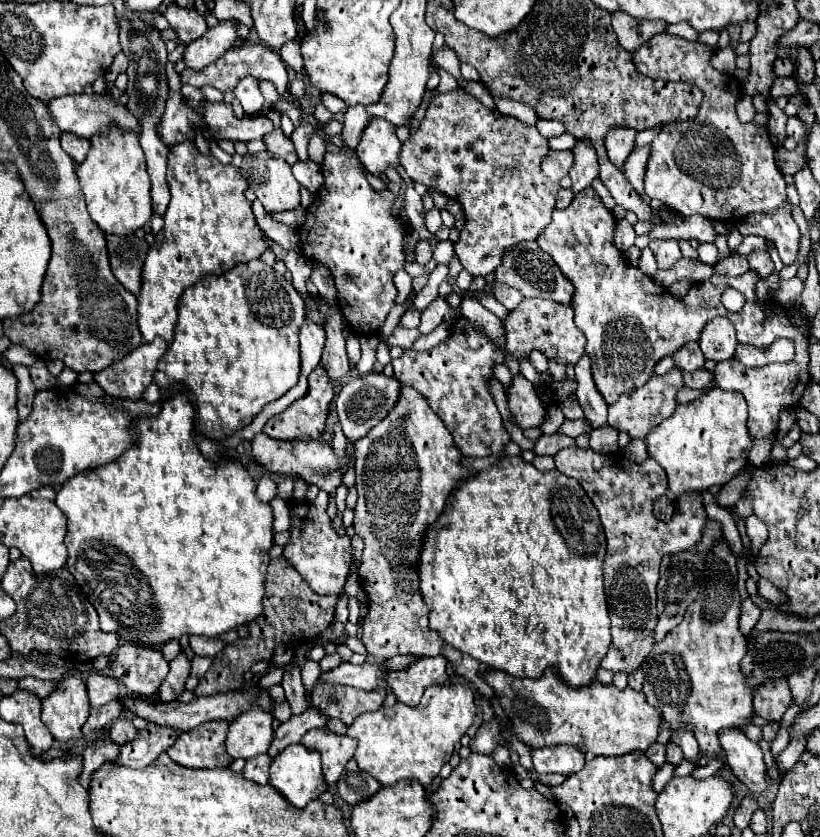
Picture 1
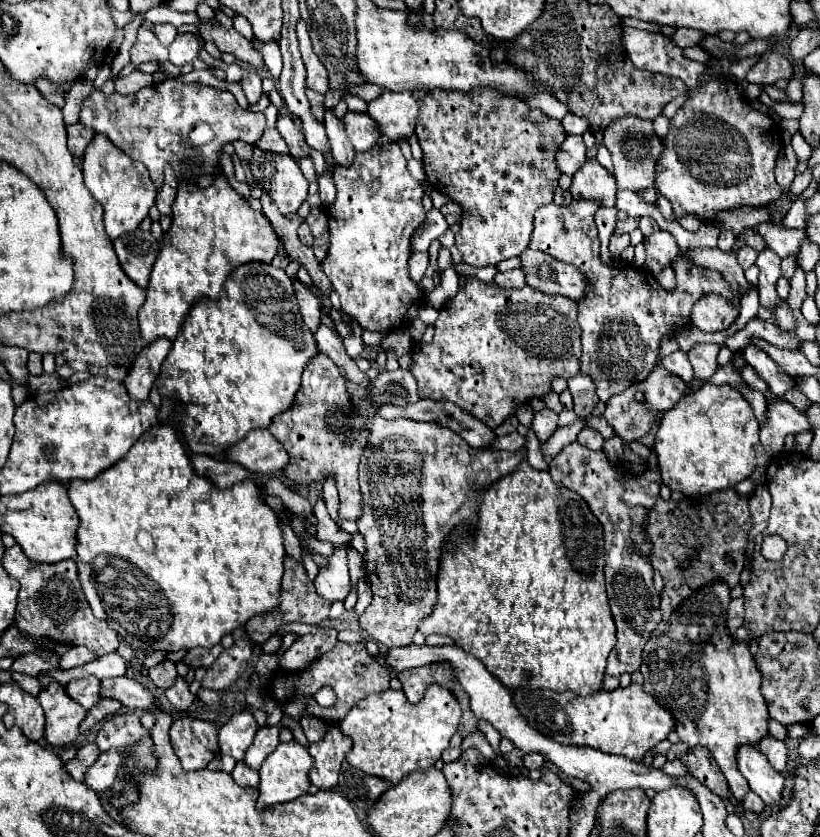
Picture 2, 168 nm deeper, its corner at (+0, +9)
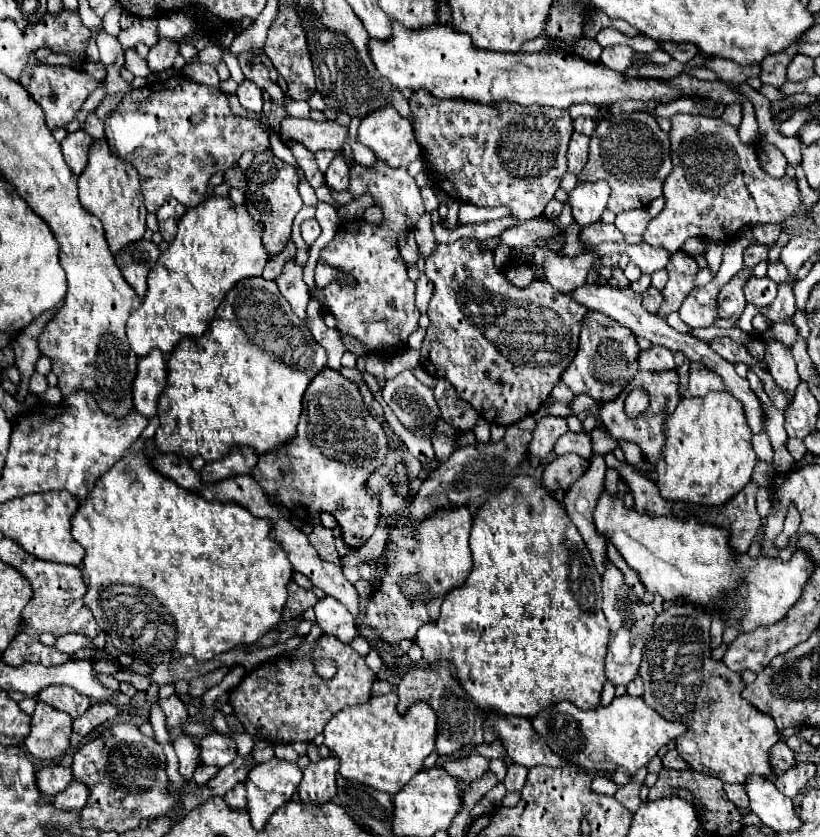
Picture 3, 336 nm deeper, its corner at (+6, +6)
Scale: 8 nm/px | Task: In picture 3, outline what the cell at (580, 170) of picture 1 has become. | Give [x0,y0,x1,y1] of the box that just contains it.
[570,182,610,226]

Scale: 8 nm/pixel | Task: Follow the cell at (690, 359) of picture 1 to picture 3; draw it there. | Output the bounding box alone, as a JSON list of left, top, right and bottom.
[688,362,724,398]

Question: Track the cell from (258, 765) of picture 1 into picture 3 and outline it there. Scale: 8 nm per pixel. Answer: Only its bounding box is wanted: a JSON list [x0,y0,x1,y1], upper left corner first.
[224,784,246,810]

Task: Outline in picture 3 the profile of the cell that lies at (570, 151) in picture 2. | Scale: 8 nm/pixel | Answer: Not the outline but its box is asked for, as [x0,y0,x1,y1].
[568,132,590,174]

